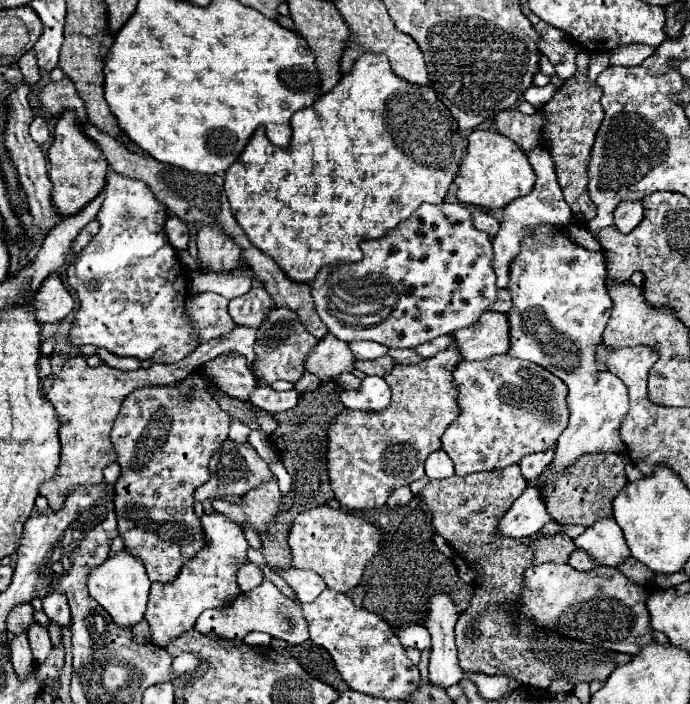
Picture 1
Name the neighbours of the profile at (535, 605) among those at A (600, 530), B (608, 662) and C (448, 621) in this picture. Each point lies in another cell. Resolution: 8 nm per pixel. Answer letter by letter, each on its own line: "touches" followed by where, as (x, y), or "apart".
A: touches (608, 566)
B: touches (554, 630)
C: apart

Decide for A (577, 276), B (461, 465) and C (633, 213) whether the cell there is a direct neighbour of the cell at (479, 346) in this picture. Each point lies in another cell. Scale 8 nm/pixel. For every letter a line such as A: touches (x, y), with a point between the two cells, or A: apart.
A: touches (509, 333)
B: touches (484, 359)
C: apart

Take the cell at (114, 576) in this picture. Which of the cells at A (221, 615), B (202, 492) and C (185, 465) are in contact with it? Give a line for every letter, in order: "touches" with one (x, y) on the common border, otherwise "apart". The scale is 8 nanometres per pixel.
A: apart
B: apart
C: touches (140, 561)

